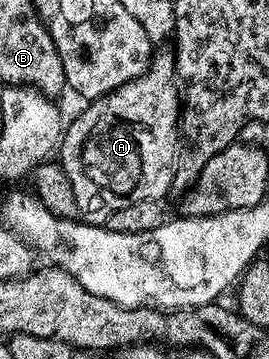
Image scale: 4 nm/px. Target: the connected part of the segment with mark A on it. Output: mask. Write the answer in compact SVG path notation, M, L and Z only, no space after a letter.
M157 51L153 55L148 69L138 78L134 78L130 82L126 82L122 86L118 86L113 92L107 92L104 96L99 96L97 100L85 103L84 109L77 114L72 120L72 125L65 127L62 132L62 139L58 145L58 162L66 170L66 178L70 178L70 182L74 186L74 198L78 202L78 210L80 211L79 219L86 224L103 225L109 218L110 214L114 214L118 210L126 210L126 206L130 206L134 202L142 202L143 200L163 201L167 192L173 191L172 176L176 173L176 157L178 155L178 129L180 126L180 118L182 115L182 92L179 87L172 85L174 81L174 56L171 51Z

